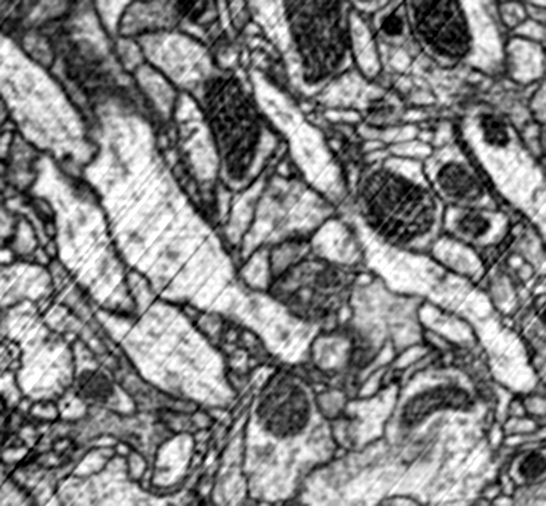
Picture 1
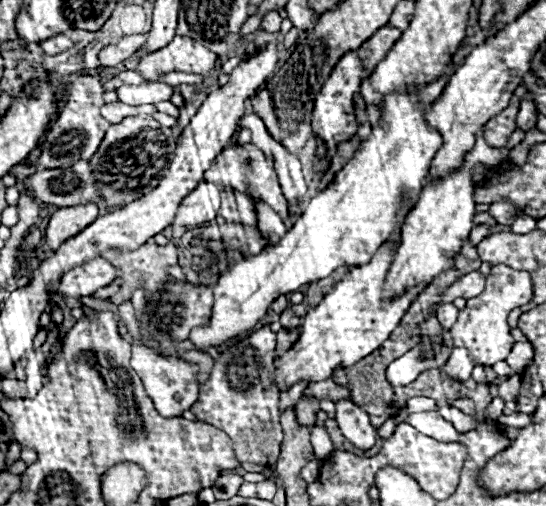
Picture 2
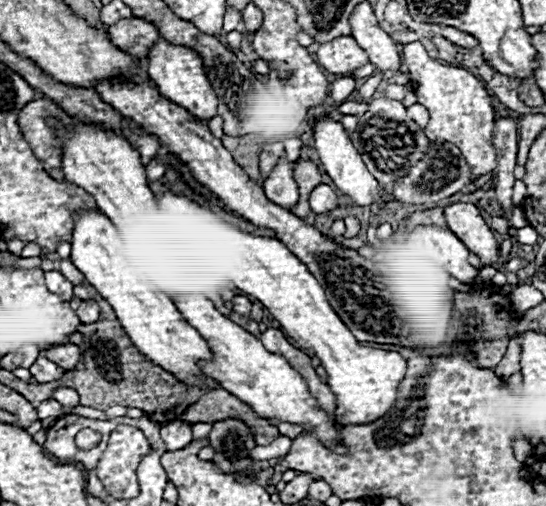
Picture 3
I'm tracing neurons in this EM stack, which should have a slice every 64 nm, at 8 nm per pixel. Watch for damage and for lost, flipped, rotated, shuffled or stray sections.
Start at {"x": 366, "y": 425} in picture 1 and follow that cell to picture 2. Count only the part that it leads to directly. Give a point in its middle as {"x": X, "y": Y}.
{"x": 173, "y": 385}

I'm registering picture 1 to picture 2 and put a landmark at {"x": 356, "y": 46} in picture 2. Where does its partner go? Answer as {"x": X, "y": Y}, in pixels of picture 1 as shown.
{"x": 176, "y": 81}

